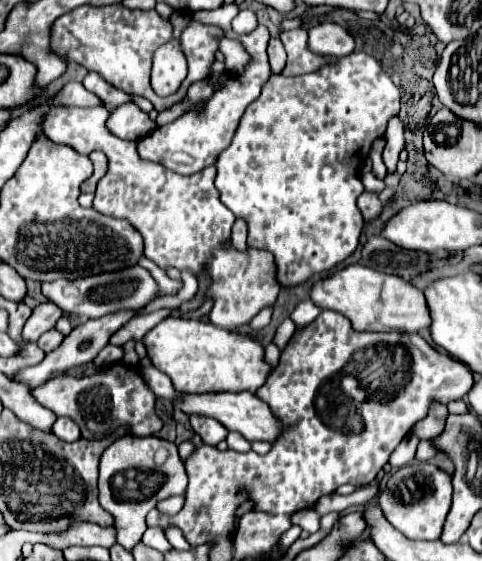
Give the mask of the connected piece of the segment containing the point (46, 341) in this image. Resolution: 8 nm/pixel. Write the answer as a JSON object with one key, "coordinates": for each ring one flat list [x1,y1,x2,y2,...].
{"coordinates":[[54,329,54,331,47,331,38,339,38,347,40,347,44,353,48,353,48,351,56,349,62,339,64,339,64,335,62,335,60,331,56,331,56,329]]}

